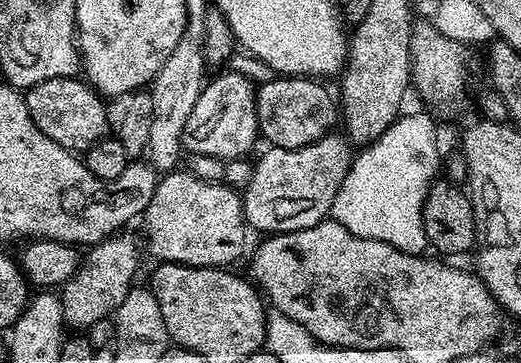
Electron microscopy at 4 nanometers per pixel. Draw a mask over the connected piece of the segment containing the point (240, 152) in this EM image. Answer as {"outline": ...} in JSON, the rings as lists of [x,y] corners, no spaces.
{"outline":[[[242,74],[211,77],[202,87],[196,108],[192,108],[192,113],[188,115],[188,124],[184,124],[183,147],[191,155],[203,158],[229,160],[249,155],[249,150],[254,146],[254,138],[259,137],[258,117],[254,107],[255,93],[255,83],[250,83]]]}

